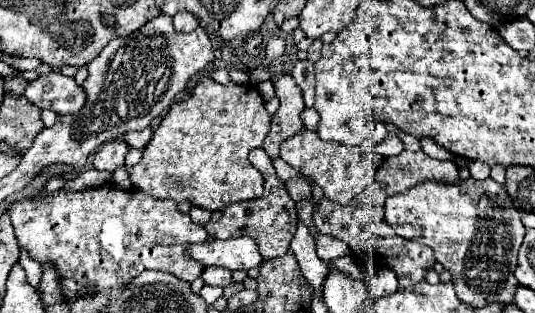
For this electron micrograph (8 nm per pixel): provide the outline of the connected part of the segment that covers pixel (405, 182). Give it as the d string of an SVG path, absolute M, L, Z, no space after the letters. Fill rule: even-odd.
M398 130L398 138L404 142L404 152L400 152L398 156L390 156L384 160L384 164L380 166L378 178L366 188L362 190L358 196L354 196L348 204L336 204L326 200L326 196L318 202L318 206L314 208L314 216L312 222L316 226L316 230L320 234L326 236L334 236L342 242L346 242L352 250L352 256L360 262L364 260L364 252L370 254L370 258L374 258L374 262L378 266L390 268L396 272L400 286L414 286L418 282L424 280L424 274L428 268L434 266L434 254L430 252L428 246L422 246L418 242L400 238L398 234L394 234L394 228L390 224L384 222L384 200L396 192L404 192L426 180L438 180L438 182L456 182L458 180L458 168L454 162L440 162L434 160L430 156L426 156L420 148L418 138L404 134L402 130Z

